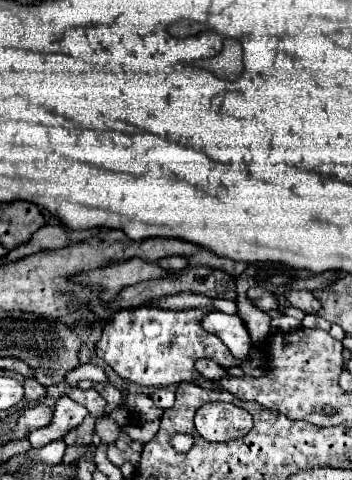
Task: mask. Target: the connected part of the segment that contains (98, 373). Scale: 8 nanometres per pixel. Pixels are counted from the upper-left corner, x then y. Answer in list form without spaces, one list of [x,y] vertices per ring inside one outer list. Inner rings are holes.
[[[84,364],[78,366],[70,376],[66,376],[66,384],[76,384],[80,380],[94,380],[94,382],[108,382],[108,376],[104,372],[104,368],[96,366],[96,364]]]

